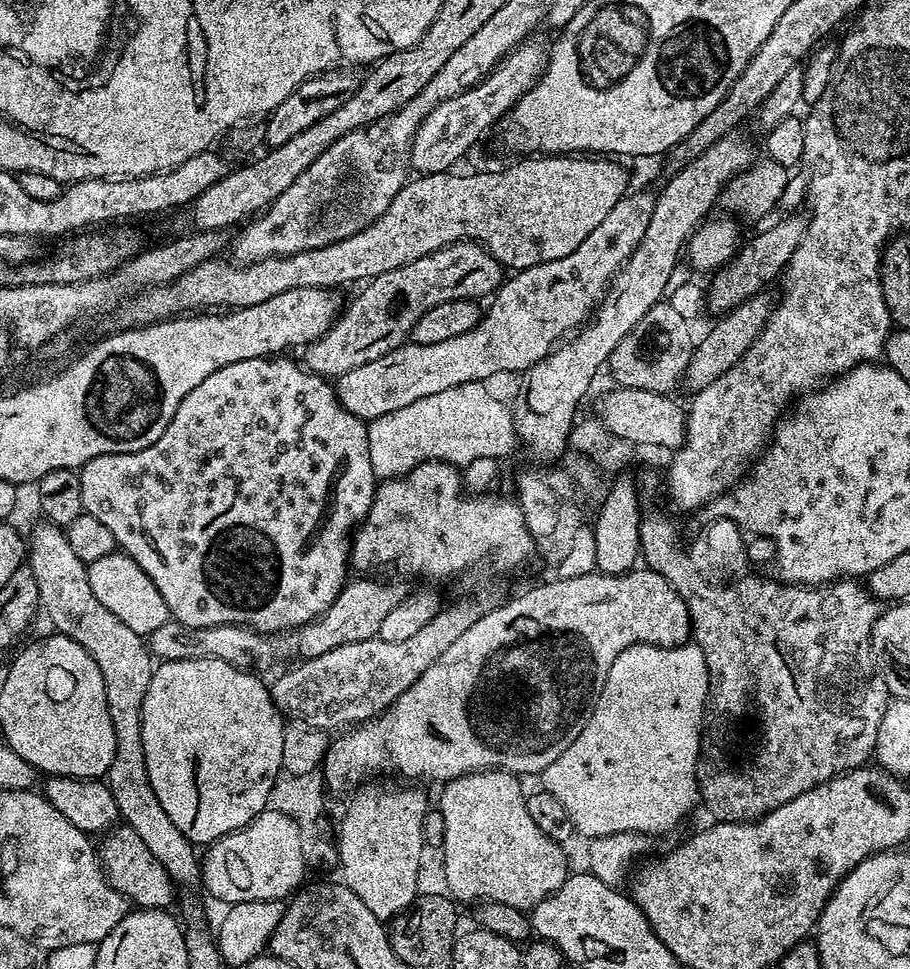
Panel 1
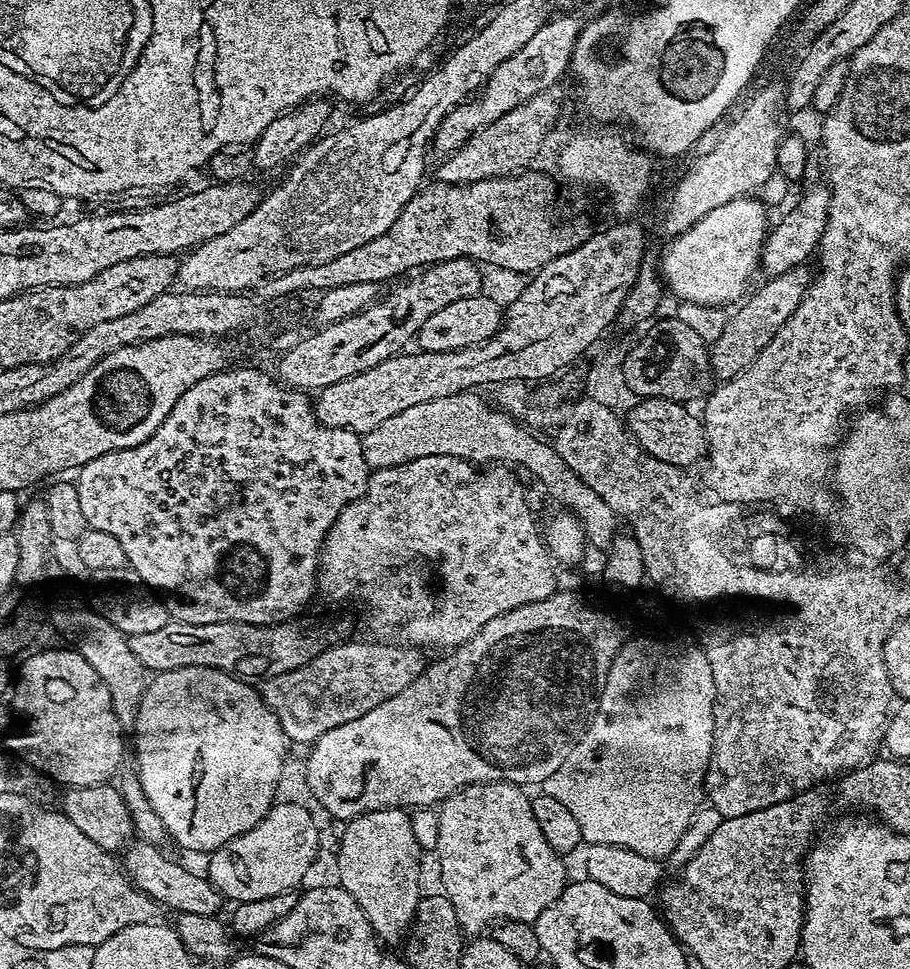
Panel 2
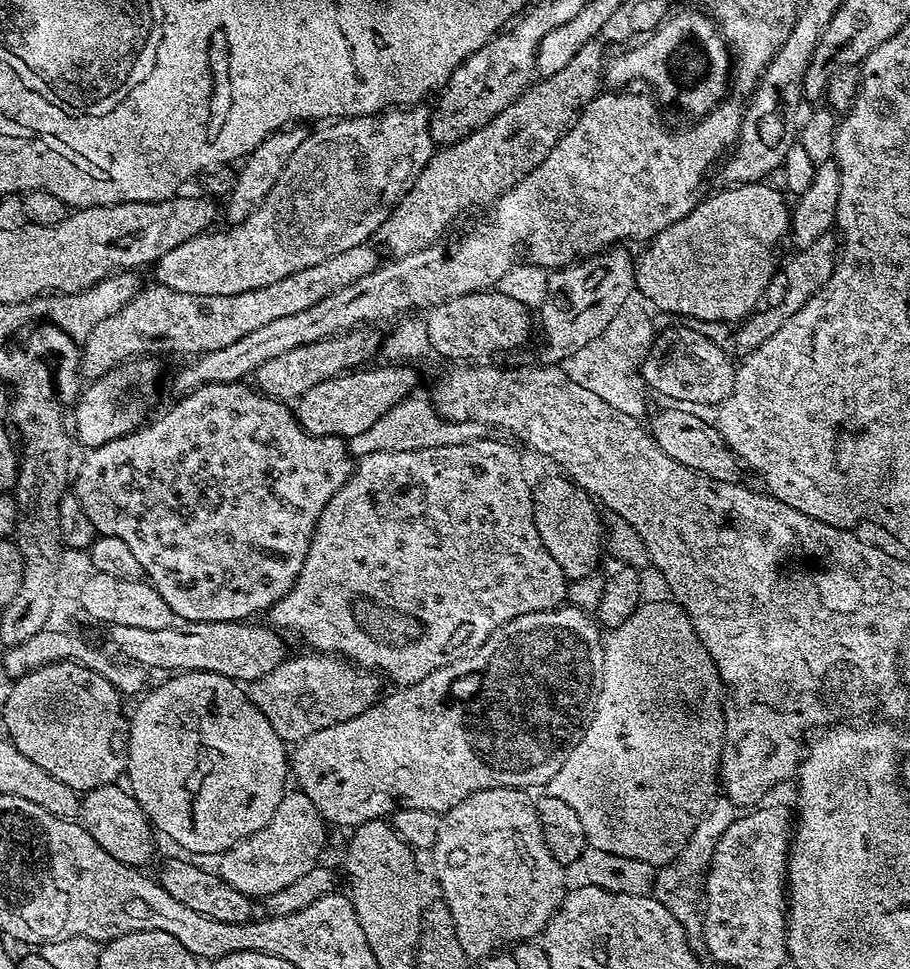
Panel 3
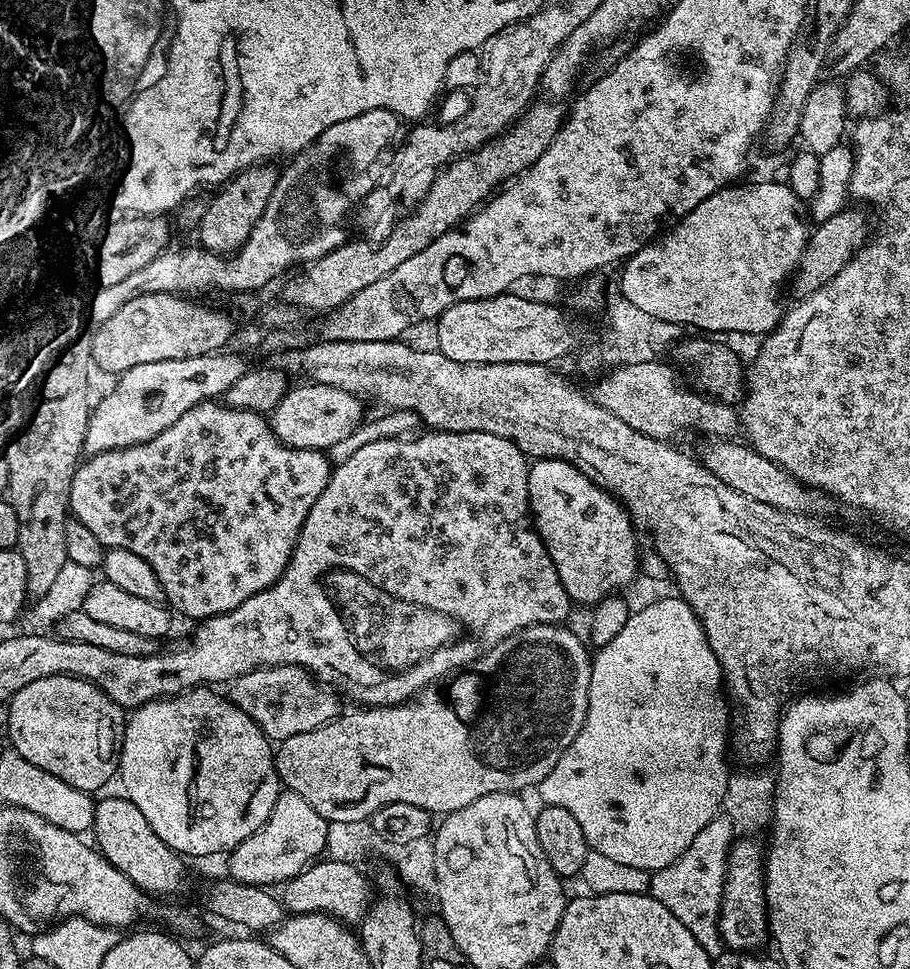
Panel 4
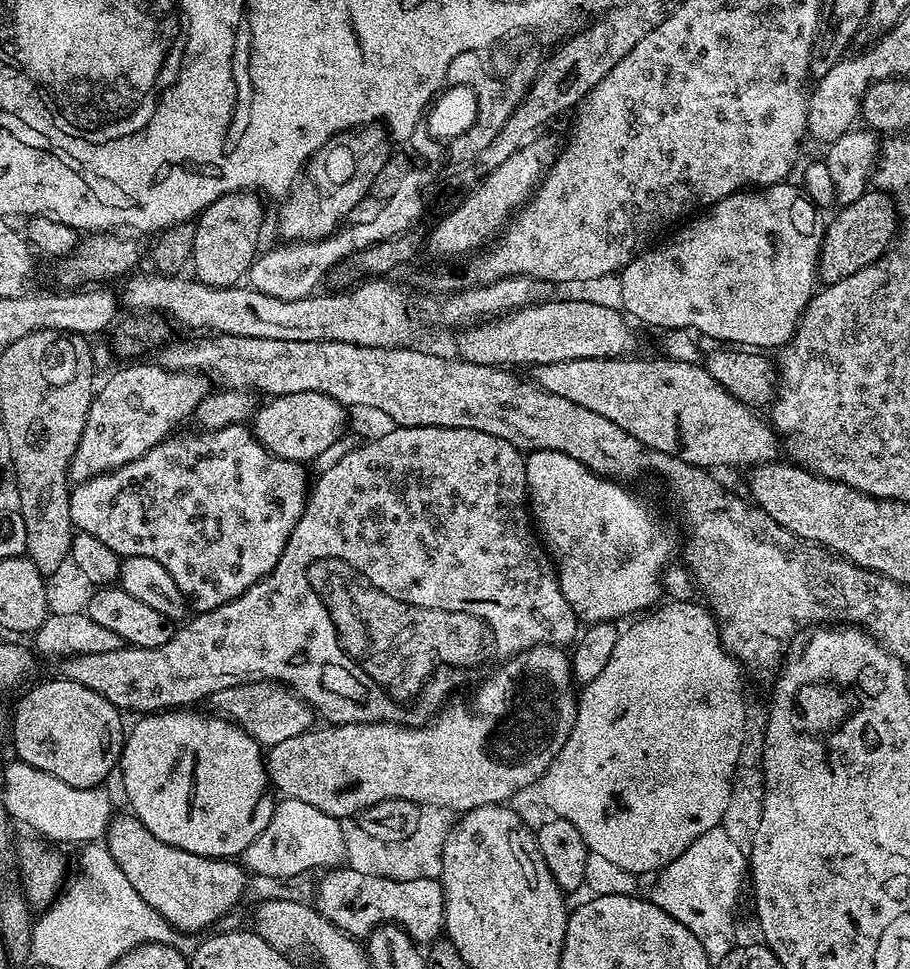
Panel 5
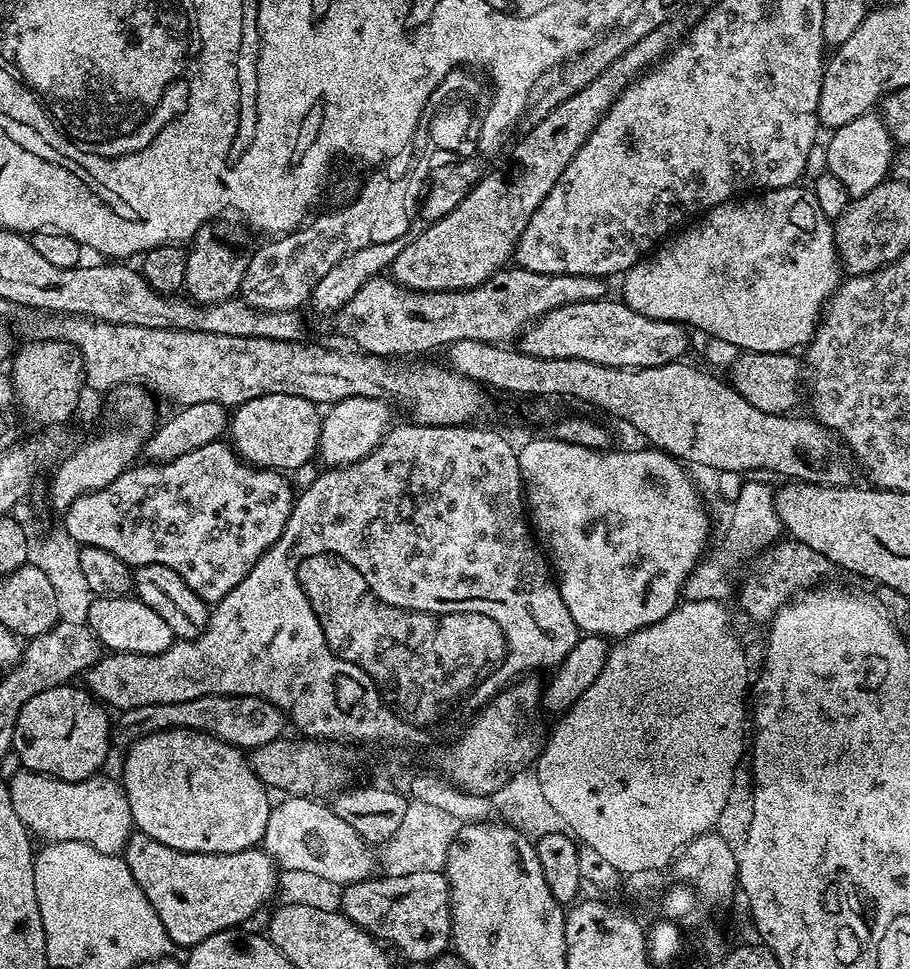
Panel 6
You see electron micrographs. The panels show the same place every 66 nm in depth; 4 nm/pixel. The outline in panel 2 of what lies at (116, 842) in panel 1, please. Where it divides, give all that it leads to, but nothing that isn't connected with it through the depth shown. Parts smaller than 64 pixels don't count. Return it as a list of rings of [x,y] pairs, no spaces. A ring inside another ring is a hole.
[[[143,842],[129,843],[123,849],[122,867],[134,887],[142,890],[142,894],[154,898],[154,902],[163,909],[173,908],[173,913],[217,915],[221,911],[222,897],[207,875],[200,873],[199,876],[198,873],[183,868],[178,861],[171,860],[166,853],[160,851],[164,850]]]

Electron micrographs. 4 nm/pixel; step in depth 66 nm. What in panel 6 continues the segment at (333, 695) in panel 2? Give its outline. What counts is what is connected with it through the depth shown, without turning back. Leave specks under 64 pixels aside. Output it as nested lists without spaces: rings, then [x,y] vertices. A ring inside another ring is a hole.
[[[203,696],[202,698],[190,698],[186,702],[166,702],[154,706],[142,706],[141,708],[129,708],[123,713],[120,724],[128,738],[148,736],[151,732],[165,732],[168,728],[189,728],[191,732],[207,732],[218,740],[224,740],[236,748],[251,750],[261,748],[270,742],[281,739],[280,732],[286,728],[286,717],[277,704],[271,704],[269,700],[263,700],[260,696]]]

